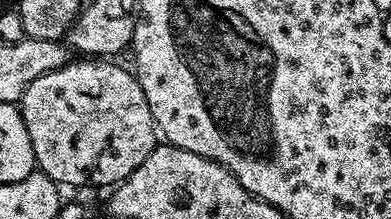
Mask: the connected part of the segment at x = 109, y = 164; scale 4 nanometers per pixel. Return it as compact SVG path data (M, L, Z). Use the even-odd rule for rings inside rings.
M77 58L59 70L51 70L47 74L43 74L43 78L35 78L35 82L31 82L31 86L27 86L27 90L21 95L19 107L23 122L27 126L27 138L31 138L31 150L36 167L43 175L50 176L58 186L66 186L65 184L70 184L73 188L85 188L88 184L116 186L122 180L126 180L139 166L143 166L143 162L149 157L151 150L156 148L159 143L159 133L157 125L153 123L151 106L147 106L147 98L139 86L136 75L130 69L128 72L127 69L120 68L117 62L110 62L105 58Z

